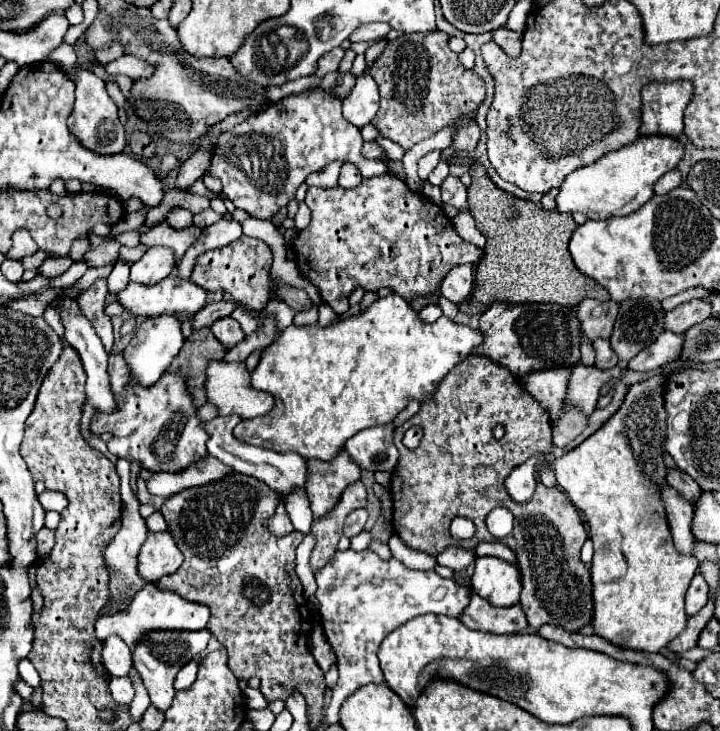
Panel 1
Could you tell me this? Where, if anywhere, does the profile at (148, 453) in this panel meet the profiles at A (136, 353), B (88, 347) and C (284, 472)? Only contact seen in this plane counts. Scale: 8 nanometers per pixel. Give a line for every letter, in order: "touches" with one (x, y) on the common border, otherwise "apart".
A: touches (138, 385)
B: touches (111, 390)
C: touches (207, 439)

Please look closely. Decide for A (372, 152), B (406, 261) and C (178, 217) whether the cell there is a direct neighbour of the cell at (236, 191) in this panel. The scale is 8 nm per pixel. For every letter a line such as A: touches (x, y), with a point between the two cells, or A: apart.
A: touches (368, 158)
B: touches (376, 176)
C: apart

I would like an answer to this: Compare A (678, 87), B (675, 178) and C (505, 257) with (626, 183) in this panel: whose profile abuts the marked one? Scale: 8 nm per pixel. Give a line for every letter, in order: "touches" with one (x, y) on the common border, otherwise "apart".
A: touches (661, 135)
B: touches (660, 178)
C: touches (562, 212)

